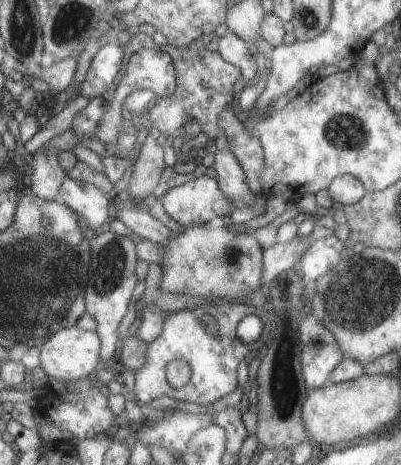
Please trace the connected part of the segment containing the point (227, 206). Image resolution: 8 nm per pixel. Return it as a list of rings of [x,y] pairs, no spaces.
[[[211,171],[167,191],[159,199],[167,215],[177,223],[209,223],[211,219],[227,217],[237,209],[235,201],[223,191],[219,179]]]

